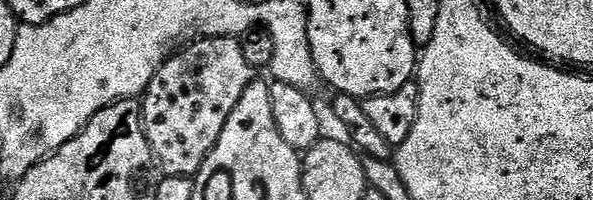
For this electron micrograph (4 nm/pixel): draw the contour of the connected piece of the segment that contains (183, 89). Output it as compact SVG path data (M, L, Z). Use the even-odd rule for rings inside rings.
M199 37L197 40L191 41L189 45L182 48L187 48L187 50L179 49L163 61L156 76L152 76L146 93L141 95L142 127L148 136L148 144L154 153L157 169L159 171L162 169L161 173L165 177L184 176L189 178L197 175L198 169L220 140L220 134L224 124L228 124L228 116L232 112L232 108L236 108L240 96L244 96L244 88L248 88L248 84L256 81L254 66L246 59L240 43L242 42L237 37Z

